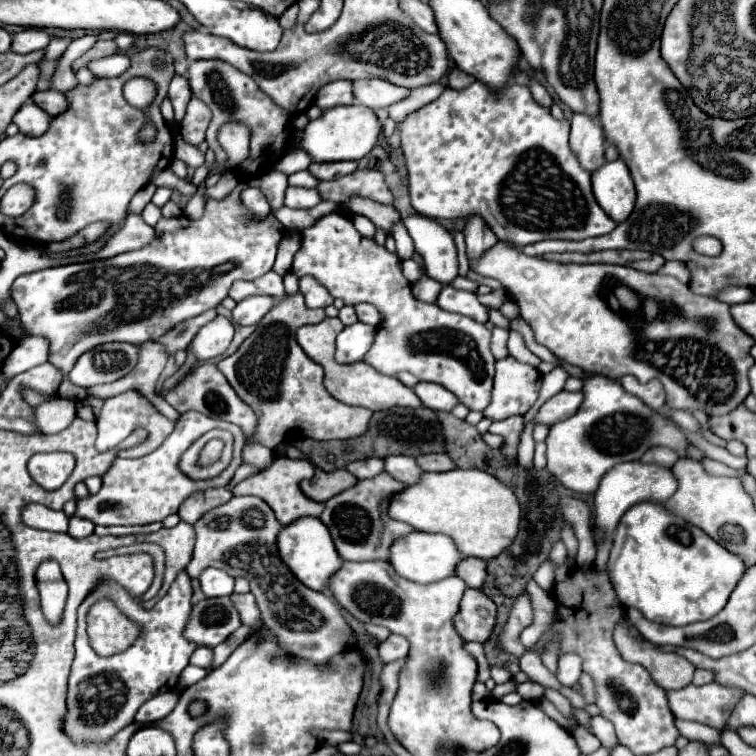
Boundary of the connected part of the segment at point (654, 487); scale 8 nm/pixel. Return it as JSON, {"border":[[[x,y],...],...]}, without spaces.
{"border":[[[625,462],[617,464],[613,470],[609,470],[595,492],[593,502],[593,530],[599,534],[597,540],[597,566],[605,566],[609,558],[609,550],[613,546],[613,532],[621,520],[621,516],[639,502],[657,502],[665,504],[673,492],[677,490],[677,480],[673,478],[671,470],[665,470],[655,464],[643,464],[643,462]]]}

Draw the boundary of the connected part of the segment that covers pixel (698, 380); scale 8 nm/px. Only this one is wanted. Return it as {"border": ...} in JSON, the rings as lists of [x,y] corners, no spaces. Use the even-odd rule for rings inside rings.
{"border":[[[497,242],[487,254],[471,262],[471,270],[499,280],[513,302],[521,310],[521,318],[533,328],[537,344],[549,348],[559,360],[577,366],[589,374],[605,374],[609,378],[621,378],[625,374],[637,376],[641,382],[657,378],[667,392],[669,410],[703,410],[711,414],[729,414],[749,396],[747,372],[755,364],[749,356],[749,348],[755,344],[729,314],[729,304],[715,298],[693,294],[689,286],[677,282],[673,276],[645,274],[629,266],[613,264],[557,264],[541,258],[525,256],[517,248],[509,248],[505,242]],[[627,286],[639,296],[639,310],[627,312],[621,308],[615,290]]]}

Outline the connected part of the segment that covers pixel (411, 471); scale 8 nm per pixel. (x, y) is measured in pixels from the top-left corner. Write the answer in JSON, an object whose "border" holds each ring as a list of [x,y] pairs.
{"border":[[[389,456],[383,458],[385,462],[385,472],[393,478],[397,478],[399,482],[405,482],[405,486],[415,484],[421,476],[421,468],[417,466],[415,458],[409,456]]]}

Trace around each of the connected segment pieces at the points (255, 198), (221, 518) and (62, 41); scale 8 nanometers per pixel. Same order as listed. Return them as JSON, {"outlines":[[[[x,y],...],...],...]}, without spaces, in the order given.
{"outlines":[[[[247,188],[241,192],[241,204],[253,212],[255,220],[261,220],[261,218],[267,218],[271,208],[269,208],[269,202],[265,198],[265,194],[257,188]]],[[[233,496],[229,502],[205,512],[195,524],[195,534],[197,534],[197,542],[193,548],[193,556],[189,566],[185,568],[187,574],[191,578],[197,578],[201,570],[205,568],[223,568],[223,572],[227,572],[229,576],[243,576],[251,582],[251,592],[257,598],[261,616],[267,624],[267,628],[271,632],[277,634],[277,640],[287,648],[289,654],[293,656],[301,656],[313,662],[323,662],[343,650],[347,650],[349,642],[353,640],[353,630],[351,626],[345,622],[345,618],[341,616],[341,608],[339,604],[329,598],[323,596],[323,592],[315,592],[307,586],[301,586],[301,582],[289,572],[289,568],[279,560],[277,548],[275,548],[275,538],[281,530],[281,524],[277,522],[273,510],[257,496]]],[[[53,38],[53,40],[51,40],[51,44],[47,46],[47,54],[45,54],[45,60],[51,60],[51,58],[59,58],[59,56],[65,52],[65,48],[69,46],[69,42],[71,42],[71,40],[67,40],[67,38]]]]}

